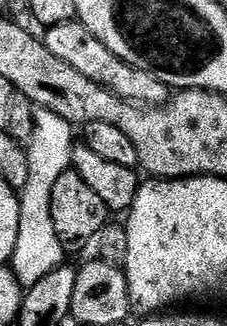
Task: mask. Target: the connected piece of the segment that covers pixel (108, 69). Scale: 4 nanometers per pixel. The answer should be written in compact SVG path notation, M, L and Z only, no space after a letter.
M75 21L47 27L41 40L55 57L60 57L60 61L72 65L72 69L79 73L84 73L88 81L96 81L96 85L116 93L130 103L157 107L171 98L171 88L164 86L156 77L152 77L152 73L144 73L144 69L136 69L128 65L128 61L120 61L120 57L116 57L116 53L112 53L108 45L104 45L104 41L97 39L82 23Z

